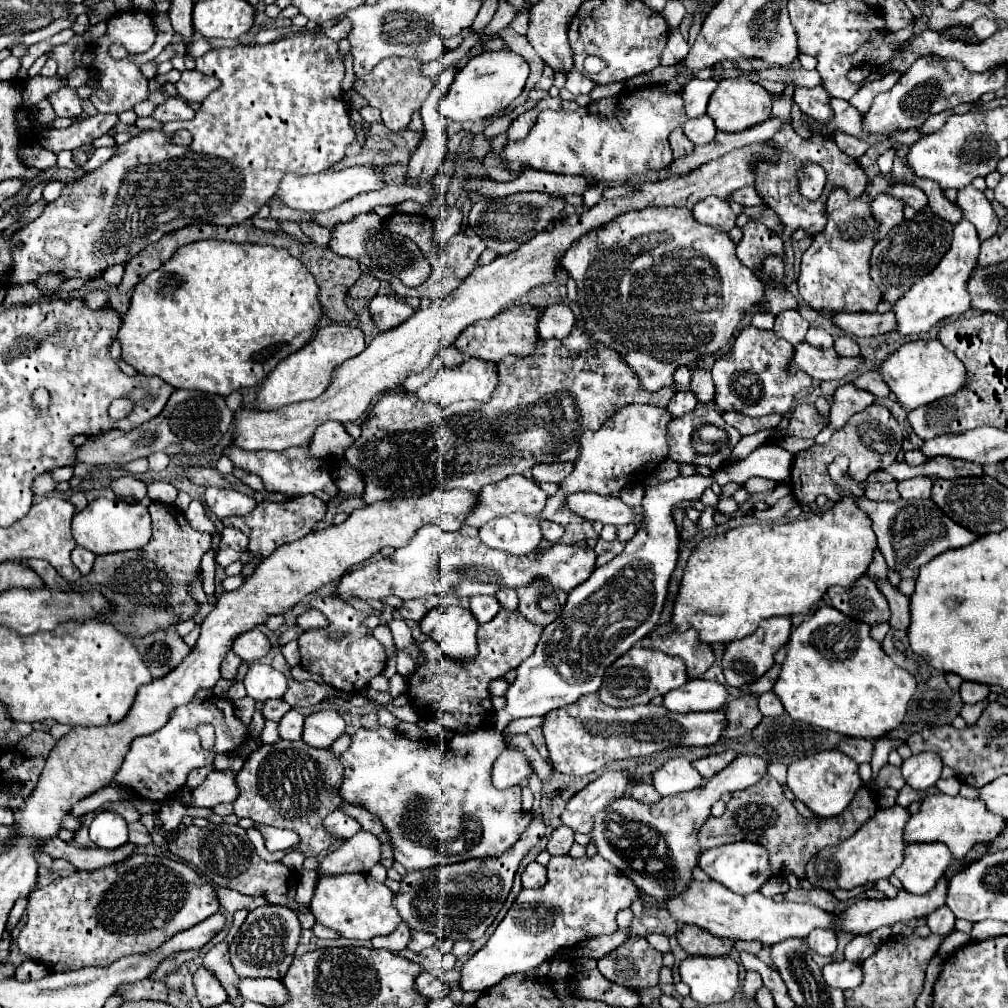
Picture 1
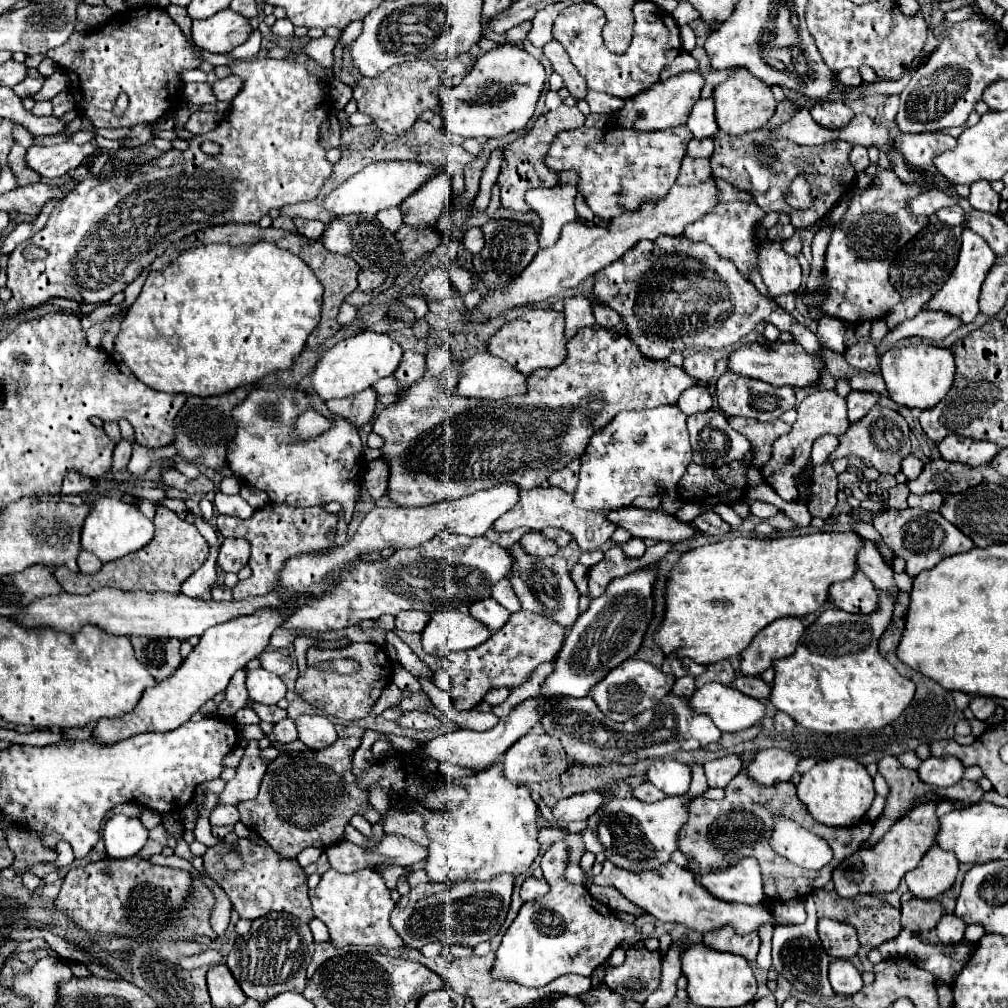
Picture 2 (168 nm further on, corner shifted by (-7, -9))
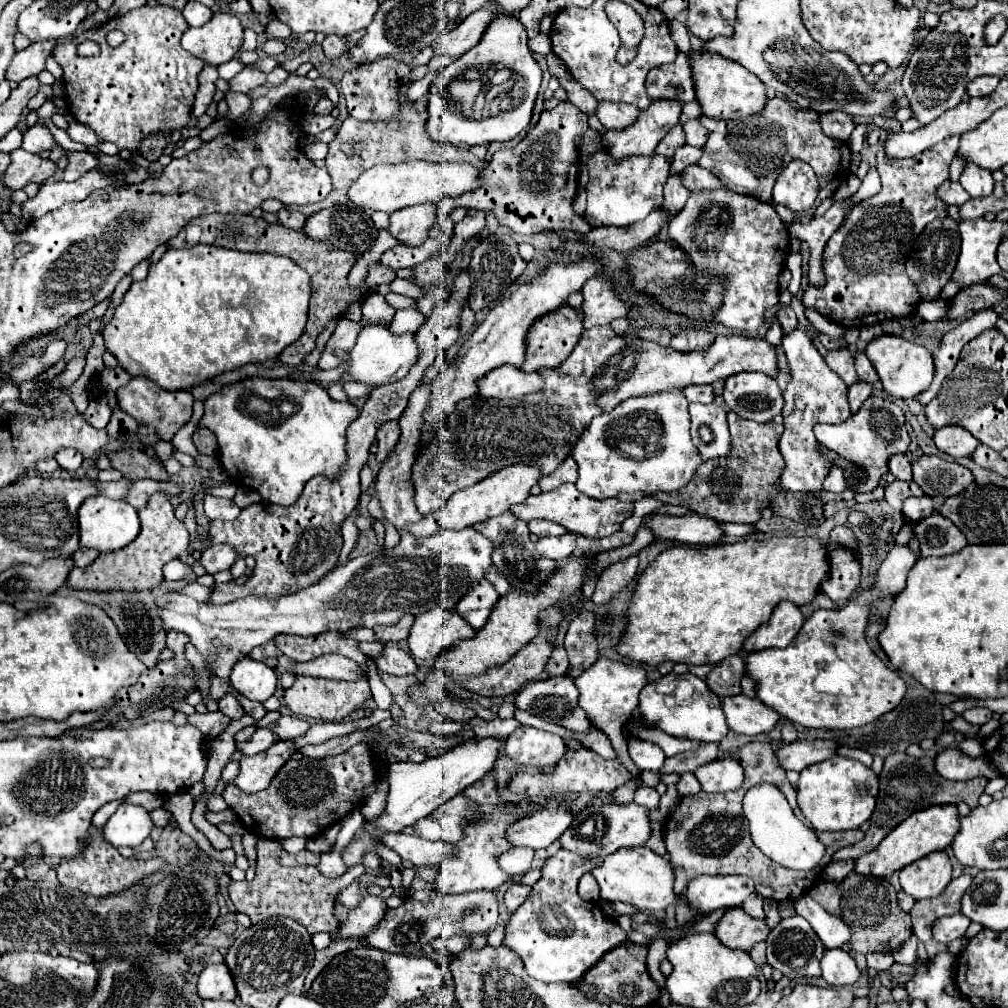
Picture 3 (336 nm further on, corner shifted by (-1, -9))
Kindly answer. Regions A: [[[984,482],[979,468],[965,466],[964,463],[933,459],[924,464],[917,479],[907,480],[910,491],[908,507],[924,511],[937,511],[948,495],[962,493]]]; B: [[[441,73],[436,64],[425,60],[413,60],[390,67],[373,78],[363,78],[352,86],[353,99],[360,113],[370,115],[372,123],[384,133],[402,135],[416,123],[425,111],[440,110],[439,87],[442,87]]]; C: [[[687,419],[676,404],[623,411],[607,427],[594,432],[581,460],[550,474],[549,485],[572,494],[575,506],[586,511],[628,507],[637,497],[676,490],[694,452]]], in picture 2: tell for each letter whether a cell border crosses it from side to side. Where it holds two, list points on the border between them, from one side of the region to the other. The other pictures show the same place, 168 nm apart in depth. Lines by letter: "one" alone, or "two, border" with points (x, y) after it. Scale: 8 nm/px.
A: two, border (910, 493), (923, 494), (936, 490), (943, 498)
B: one
C: two, border (580, 460), (578, 480), (572, 494)

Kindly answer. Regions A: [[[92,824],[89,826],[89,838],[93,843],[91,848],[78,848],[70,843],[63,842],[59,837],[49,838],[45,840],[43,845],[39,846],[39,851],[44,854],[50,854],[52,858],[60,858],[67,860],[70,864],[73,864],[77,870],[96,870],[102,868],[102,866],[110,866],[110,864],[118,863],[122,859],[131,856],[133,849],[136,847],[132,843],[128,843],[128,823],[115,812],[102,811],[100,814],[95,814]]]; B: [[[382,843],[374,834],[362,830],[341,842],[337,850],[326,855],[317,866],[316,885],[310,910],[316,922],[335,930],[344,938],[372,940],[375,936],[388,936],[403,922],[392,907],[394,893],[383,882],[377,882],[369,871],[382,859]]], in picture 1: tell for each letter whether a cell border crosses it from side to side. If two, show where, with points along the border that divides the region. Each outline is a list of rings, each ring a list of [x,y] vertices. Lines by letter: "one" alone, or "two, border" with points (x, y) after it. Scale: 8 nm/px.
A: two, border (127, 844), (114, 849), (94, 846)
B: two, border (318, 873), (344, 873), (351, 871), (368, 873)

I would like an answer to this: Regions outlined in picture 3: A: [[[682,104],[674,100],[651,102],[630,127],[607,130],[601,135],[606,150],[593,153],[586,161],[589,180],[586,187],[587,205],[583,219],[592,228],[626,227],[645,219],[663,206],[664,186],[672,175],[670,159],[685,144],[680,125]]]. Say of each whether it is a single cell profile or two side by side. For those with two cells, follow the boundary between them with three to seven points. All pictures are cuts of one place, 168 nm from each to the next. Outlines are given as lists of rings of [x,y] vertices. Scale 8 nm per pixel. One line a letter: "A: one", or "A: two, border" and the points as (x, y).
A: two, border (679, 123), (658, 142), (654, 154), (639, 154), (614, 160), (606, 150)

